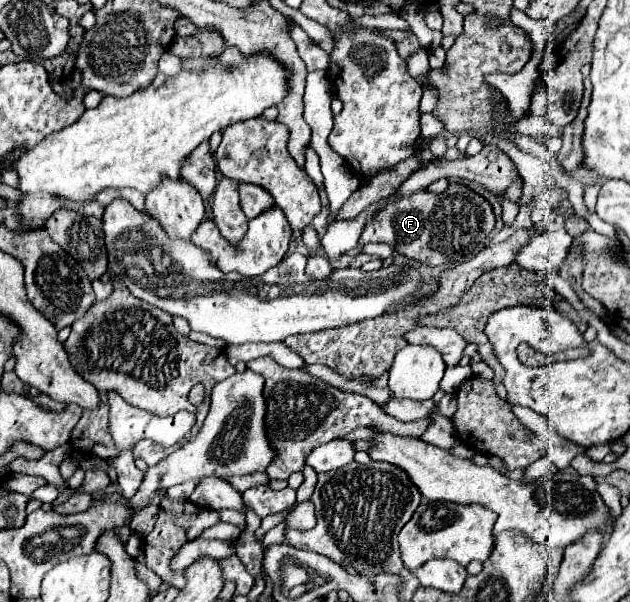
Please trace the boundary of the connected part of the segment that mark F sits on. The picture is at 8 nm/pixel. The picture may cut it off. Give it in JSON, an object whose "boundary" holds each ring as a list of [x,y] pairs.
{"boundary":[[[451,182],[443,194],[419,192],[409,198],[389,202],[361,234],[359,244],[387,242],[407,258],[419,260],[427,266],[441,266],[457,262],[467,256],[473,258],[487,244],[491,228],[495,226],[495,214],[491,204],[465,184]]]}

